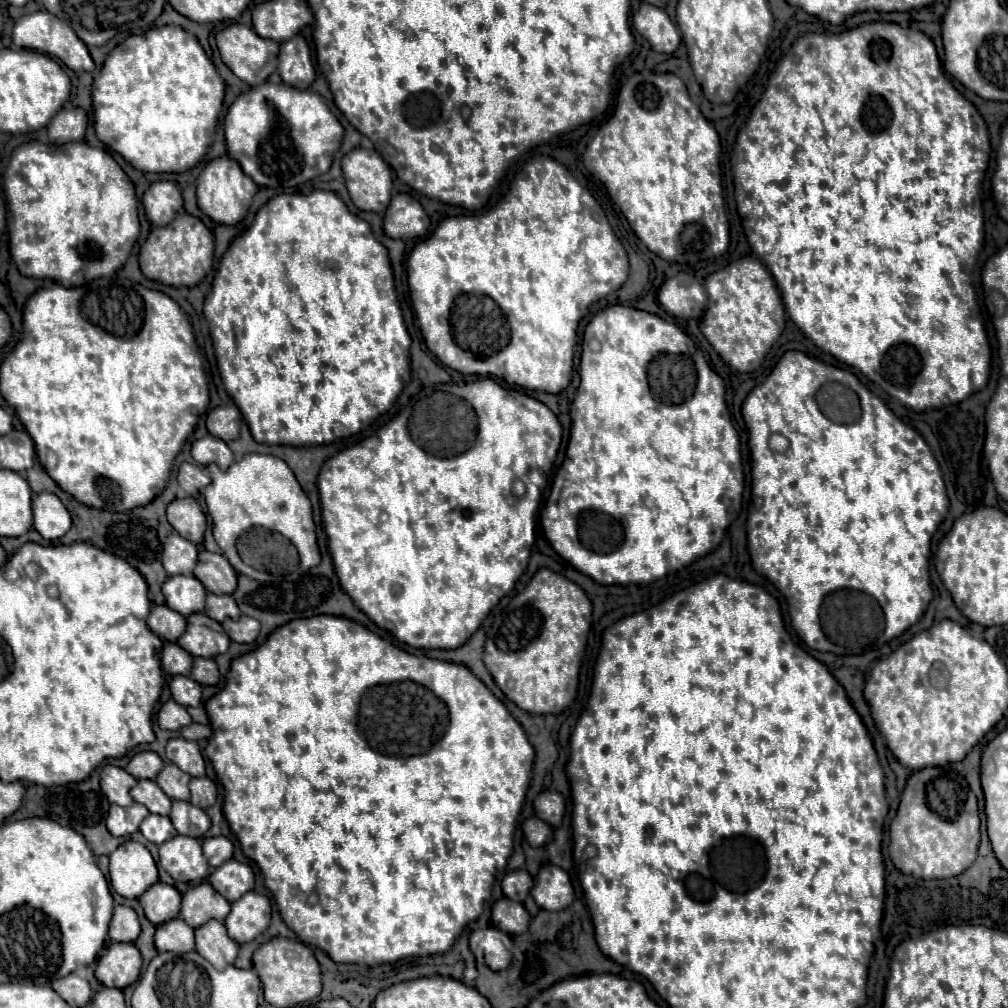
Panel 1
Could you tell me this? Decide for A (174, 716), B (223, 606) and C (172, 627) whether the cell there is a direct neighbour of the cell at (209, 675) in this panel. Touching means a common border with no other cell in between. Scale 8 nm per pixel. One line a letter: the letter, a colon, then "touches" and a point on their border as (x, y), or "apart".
A: apart
B: apart
C: apart

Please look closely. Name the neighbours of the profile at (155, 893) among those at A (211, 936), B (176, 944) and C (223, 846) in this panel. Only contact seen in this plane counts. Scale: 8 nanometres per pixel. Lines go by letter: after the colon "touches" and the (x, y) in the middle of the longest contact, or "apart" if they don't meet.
A: apart
B: touches (168, 920)
C: apart

